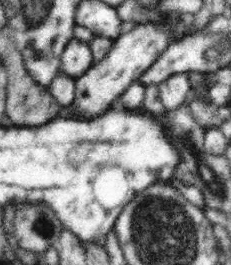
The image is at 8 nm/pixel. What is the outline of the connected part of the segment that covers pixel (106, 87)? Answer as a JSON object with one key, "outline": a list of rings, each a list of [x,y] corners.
{"outline":[[[143,23],[143,27],[134,27],[133,31],[123,32],[111,49],[107,52],[105,59],[95,63],[81,77],[75,79],[75,96],[72,102],[72,115],[77,118],[93,118],[107,111],[107,108],[116,106],[116,99],[141,77],[155,61],[159,59],[163,51],[171,45],[171,37],[165,33],[163,27],[151,23]]]}

